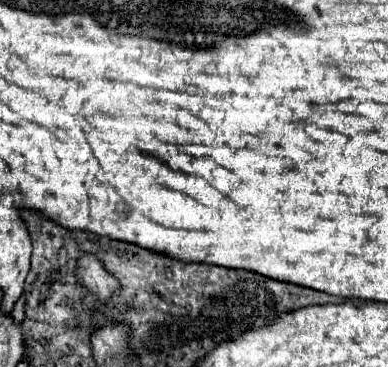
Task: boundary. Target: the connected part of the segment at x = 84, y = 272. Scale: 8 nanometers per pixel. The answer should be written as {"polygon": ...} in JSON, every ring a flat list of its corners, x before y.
{"polygon":[[83,255,79,261,79,281,95,295,99,295,99,299,109,299,117,289,119,283,115,283,115,277,107,275,107,271,103,271,99,259,95,259,93,255]]}

